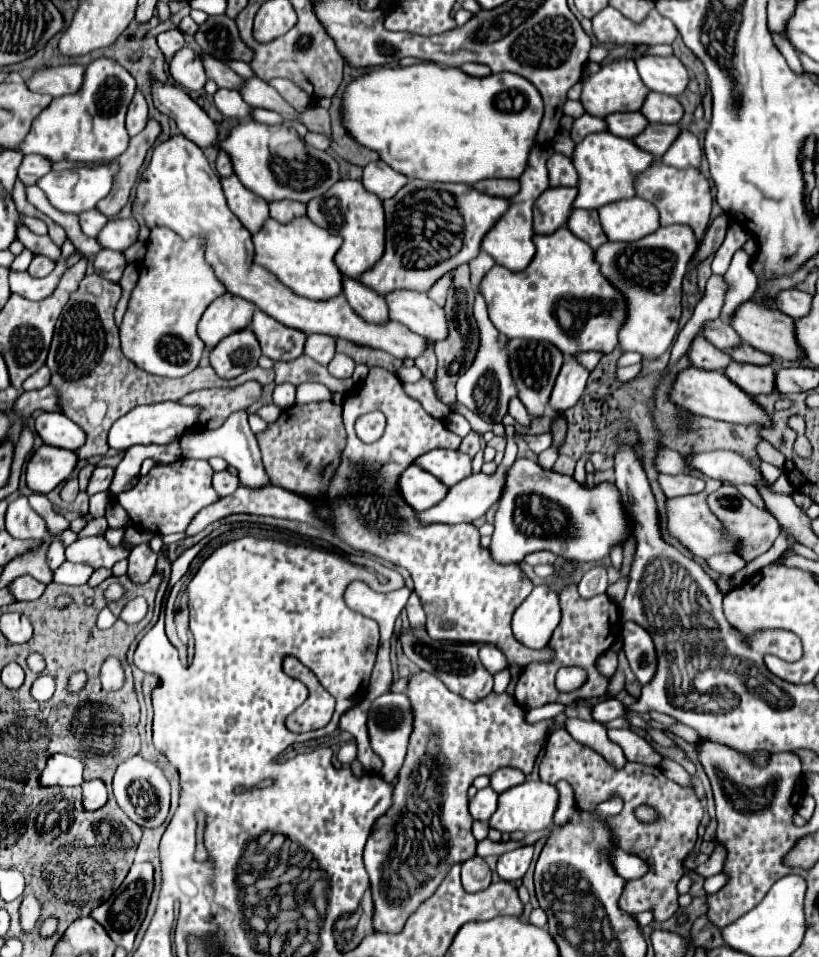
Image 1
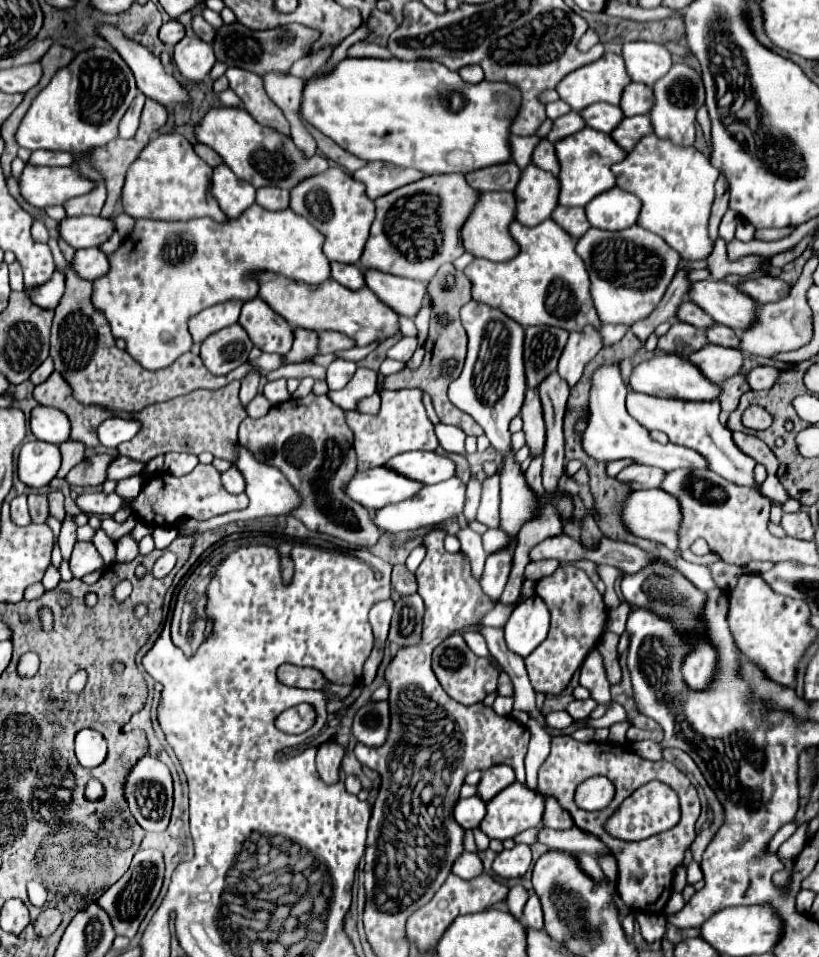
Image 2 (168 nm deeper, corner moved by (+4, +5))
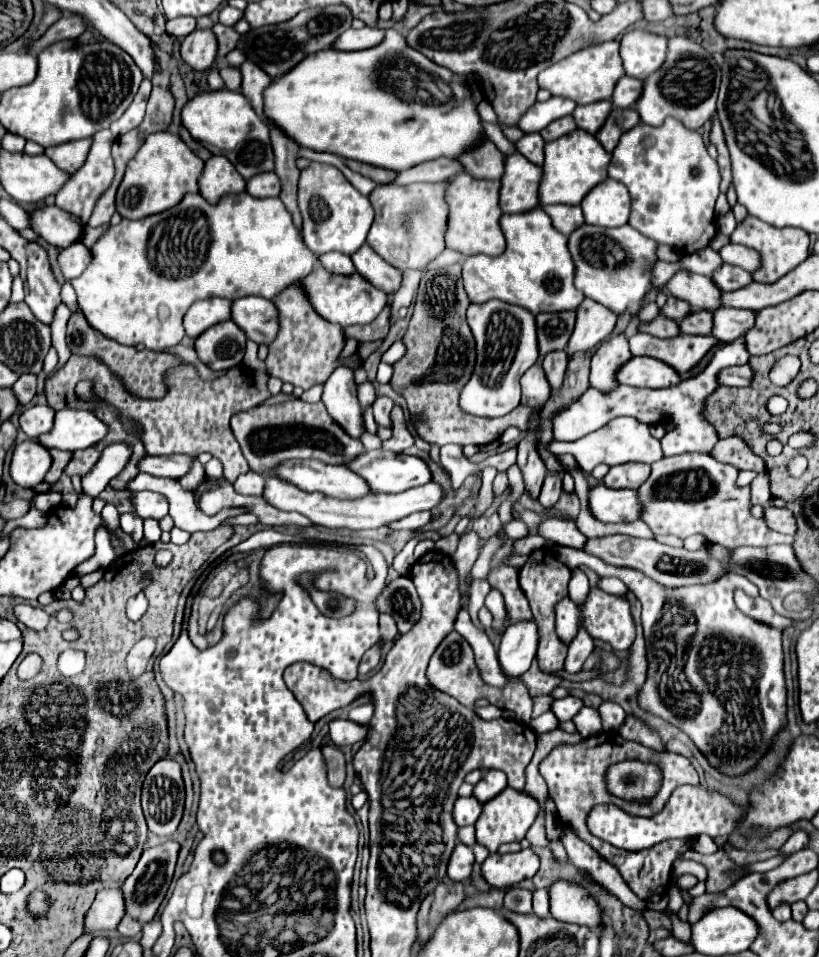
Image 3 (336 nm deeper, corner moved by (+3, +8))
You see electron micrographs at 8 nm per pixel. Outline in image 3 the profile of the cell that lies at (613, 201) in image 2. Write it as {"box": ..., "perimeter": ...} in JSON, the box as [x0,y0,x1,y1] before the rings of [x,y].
{"box":[580,178,630,228],"perimeter":[[[606,178],[600,182],[584,200],[580,202],[586,224],[596,224],[602,228],[618,228],[628,224],[630,216],[630,196],[624,184]]]}

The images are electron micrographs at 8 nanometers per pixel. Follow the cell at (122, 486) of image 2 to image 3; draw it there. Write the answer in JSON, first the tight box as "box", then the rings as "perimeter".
{"box":[132,492,168,518],"perimeter":[[[132,492],[132,502],[134,502],[134,510],[136,514],[140,514],[142,518],[164,518],[168,516],[168,500],[166,496],[154,494],[154,492]]]}

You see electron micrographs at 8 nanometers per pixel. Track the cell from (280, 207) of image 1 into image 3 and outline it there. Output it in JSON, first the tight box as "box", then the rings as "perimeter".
{"box":[246,172,280,198],"perimeter":[[[264,172],[260,176],[252,176],[252,180],[246,182],[246,192],[256,198],[270,198],[280,194],[280,180],[274,172]]]}

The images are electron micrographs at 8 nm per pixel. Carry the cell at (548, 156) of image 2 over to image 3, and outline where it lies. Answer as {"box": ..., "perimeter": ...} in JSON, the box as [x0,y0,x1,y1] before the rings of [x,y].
{"box":[516,132,544,166],"perimeter":[[[536,132],[524,134],[516,142],[516,152],[520,152],[522,156],[526,156],[536,166],[544,164],[544,140],[542,140],[542,136],[536,134]]]}

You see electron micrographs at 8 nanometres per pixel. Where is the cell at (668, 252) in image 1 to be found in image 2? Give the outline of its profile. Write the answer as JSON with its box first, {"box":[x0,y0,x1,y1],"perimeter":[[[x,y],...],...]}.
{"box":[575,225,681,327],"perimeter":[[[639,225],[617,233],[591,227],[577,241],[575,251],[587,267],[591,279],[591,297],[599,319],[603,323],[627,327],[647,319],[655,311],[681,261],[681,255],[673,247],[669,247],[663,237]]]}

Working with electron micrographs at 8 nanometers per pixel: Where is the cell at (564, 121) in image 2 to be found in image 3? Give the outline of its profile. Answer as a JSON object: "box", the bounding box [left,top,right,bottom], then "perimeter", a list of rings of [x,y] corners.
{"box":[540,116,576,142],"perimeter":[[[564,116],[560,120],[554,120],[552,124],[548,124],[548,128],[544,128],[540,132],[540,136],[544,138],[544,142],[550,142],[550,140],[556,140],[568,132],[576,130],[576,124],[574,124],[574,118],[572,116]]]}

